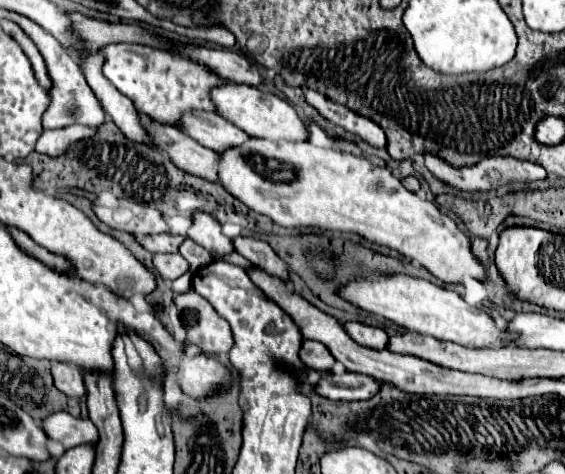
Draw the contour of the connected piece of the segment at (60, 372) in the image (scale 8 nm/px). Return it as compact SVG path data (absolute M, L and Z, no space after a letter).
M54 362L52 364L52 376L54 376L56 388L60 392L64 392L66 396L70 396L70 398L86 396L82 374L70 362Z

